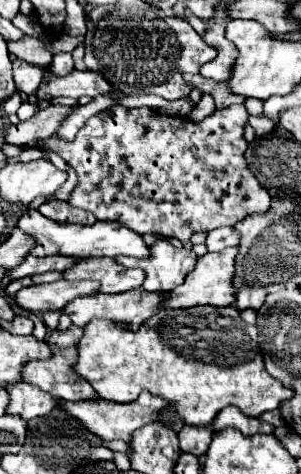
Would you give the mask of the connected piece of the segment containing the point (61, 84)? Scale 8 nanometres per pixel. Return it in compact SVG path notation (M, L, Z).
M73 71L67 77L57 77L55 81L49 81L47 85L39 87L39 97L45 99L47 95L51 97L95 97L101 93L109 93L111 91L111 83L105 81L103 77L99 77L99 73L93 71Z

